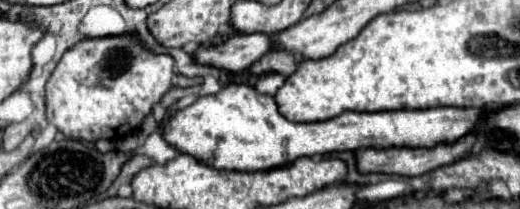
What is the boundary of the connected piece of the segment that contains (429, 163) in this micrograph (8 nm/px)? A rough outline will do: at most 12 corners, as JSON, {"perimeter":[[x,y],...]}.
{"perimeter":[[477,137],[433,149],[359,149],[359,173],[417,177],[471,151]]}

